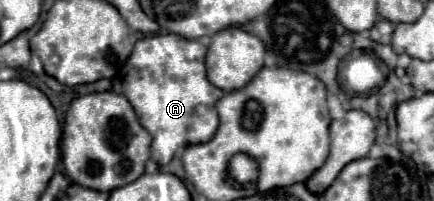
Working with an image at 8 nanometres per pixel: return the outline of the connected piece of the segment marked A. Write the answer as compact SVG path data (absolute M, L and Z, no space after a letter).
M152 34L140 38L128 62L120 70L120 94L132 102L140 124L152 136L152 160L166 166L176 150L188 144L204 144L218 130L216 102L224 92L212 86L204 70L206 46L200 42L182 40L176 34Z

